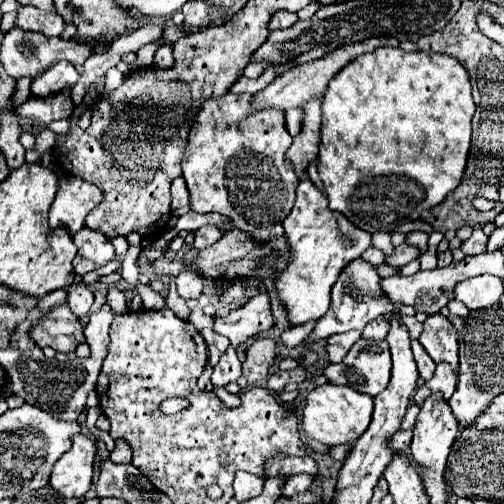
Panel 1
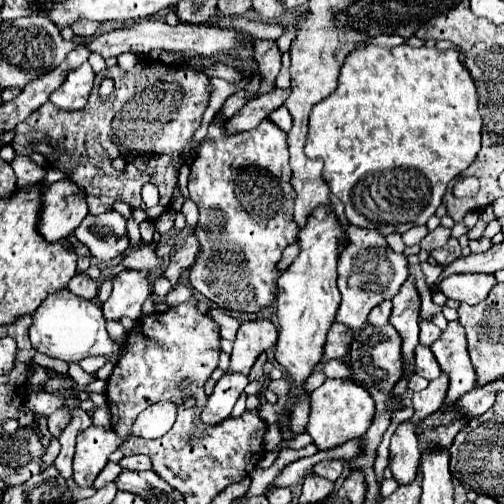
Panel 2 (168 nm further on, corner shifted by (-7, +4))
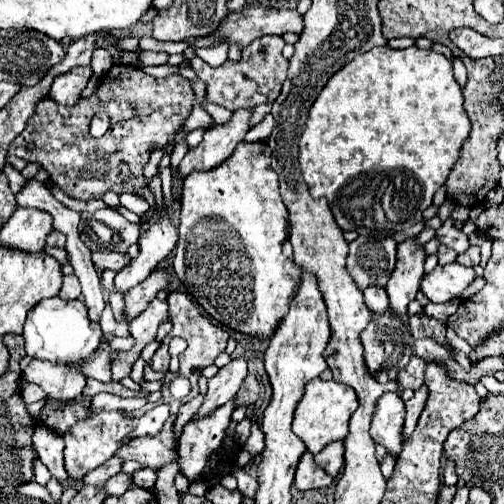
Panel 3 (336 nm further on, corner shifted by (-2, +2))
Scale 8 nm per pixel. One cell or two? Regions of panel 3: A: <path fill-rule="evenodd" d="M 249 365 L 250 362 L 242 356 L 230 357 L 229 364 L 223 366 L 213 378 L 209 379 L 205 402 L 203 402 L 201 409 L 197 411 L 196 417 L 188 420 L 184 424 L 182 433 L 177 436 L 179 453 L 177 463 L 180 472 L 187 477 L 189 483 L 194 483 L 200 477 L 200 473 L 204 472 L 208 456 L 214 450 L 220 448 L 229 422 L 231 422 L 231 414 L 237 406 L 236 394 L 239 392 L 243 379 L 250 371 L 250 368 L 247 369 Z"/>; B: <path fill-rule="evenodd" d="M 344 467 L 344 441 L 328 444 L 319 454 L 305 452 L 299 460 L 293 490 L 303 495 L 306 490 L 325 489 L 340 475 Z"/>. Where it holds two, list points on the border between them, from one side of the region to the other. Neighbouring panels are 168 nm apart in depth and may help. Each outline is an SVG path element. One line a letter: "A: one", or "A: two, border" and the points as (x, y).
A: two, border (235, 397), (232, 396), (225, 403), (219, 404), (210, 411), (196, 417)
B: two, border (314, 455), (313, 460), (333, 479)

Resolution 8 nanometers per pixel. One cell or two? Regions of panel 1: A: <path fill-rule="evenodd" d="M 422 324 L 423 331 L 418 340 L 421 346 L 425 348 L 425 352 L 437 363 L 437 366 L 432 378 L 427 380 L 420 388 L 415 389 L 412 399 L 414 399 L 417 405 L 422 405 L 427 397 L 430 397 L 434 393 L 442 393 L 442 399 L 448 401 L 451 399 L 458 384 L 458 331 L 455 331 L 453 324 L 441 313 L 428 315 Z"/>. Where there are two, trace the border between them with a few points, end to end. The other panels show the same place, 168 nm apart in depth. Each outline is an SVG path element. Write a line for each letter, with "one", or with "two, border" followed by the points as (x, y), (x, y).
A: two, border (437, 363), (445, 361), (457, 373)

